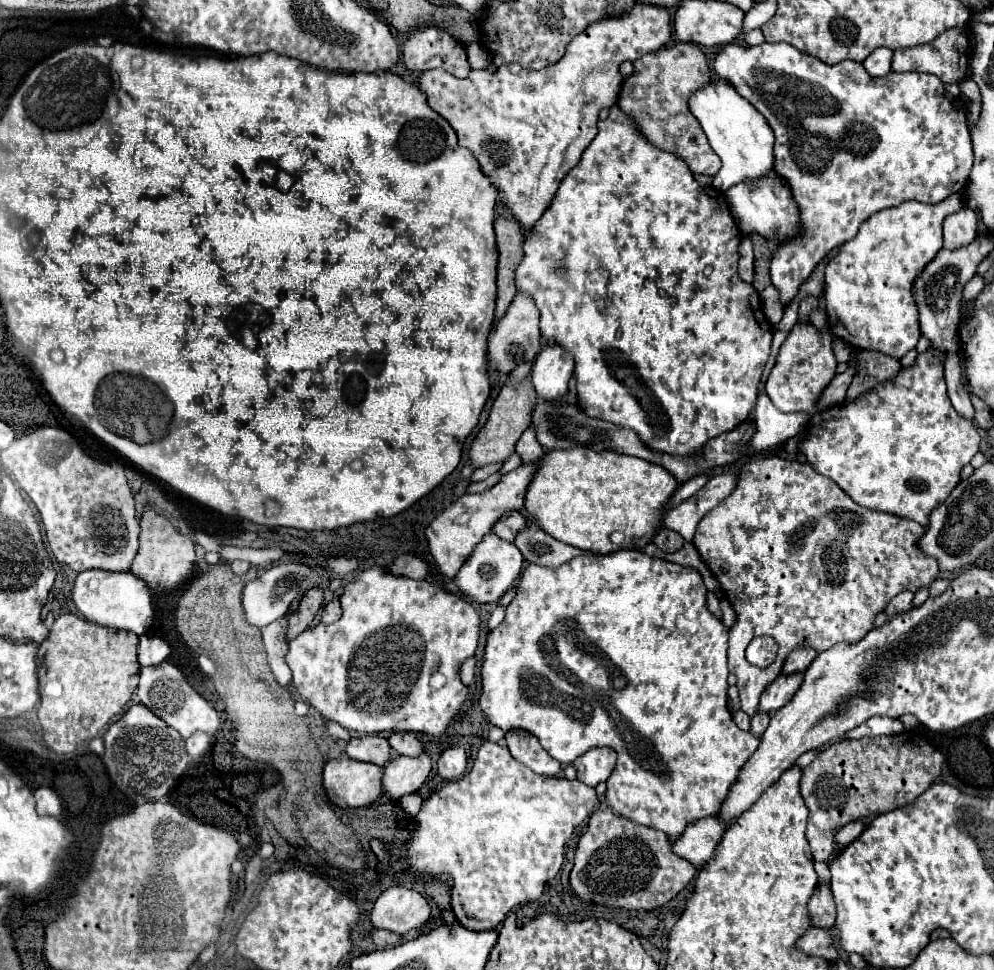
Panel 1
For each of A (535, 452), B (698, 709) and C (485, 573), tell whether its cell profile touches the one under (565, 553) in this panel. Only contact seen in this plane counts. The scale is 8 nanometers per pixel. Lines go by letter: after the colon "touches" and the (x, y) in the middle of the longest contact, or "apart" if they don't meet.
A: apart
B: touches (561, 564)
C: touches (520, 552)

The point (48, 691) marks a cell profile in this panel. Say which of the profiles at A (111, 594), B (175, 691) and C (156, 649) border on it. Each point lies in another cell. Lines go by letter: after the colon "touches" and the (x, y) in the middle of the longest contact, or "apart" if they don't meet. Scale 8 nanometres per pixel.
A: touches (108, 627)
B: touches (138, 678)
C: touches (137, 652)

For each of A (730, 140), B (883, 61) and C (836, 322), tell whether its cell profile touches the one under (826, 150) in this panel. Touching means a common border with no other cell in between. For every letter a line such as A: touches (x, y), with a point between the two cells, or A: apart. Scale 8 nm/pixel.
A: touches (757, 111)
B: touches (873, 75)
C: touches (892, 207)

